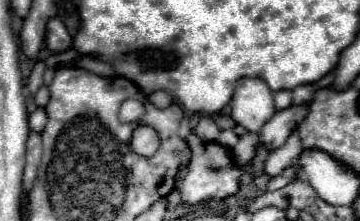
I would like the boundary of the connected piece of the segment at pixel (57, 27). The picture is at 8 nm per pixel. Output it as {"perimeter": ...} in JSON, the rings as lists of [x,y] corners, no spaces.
{"perimeter":[[[55,16],[47,22],[47,46],[51,52],[63,52],[71,46],[71,36],[67,32],[67,28],[63,26],[63,22]]]}

